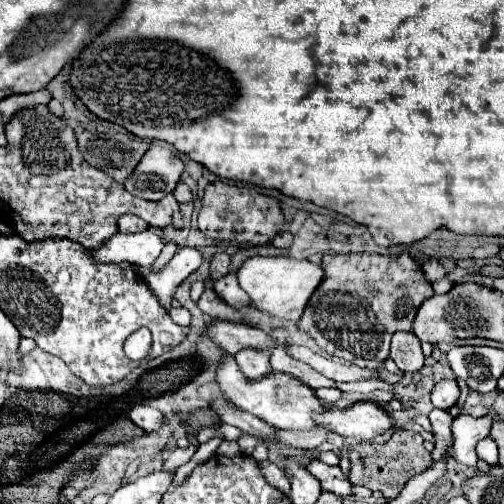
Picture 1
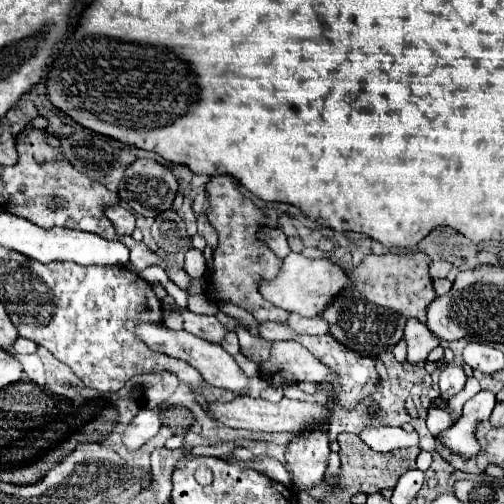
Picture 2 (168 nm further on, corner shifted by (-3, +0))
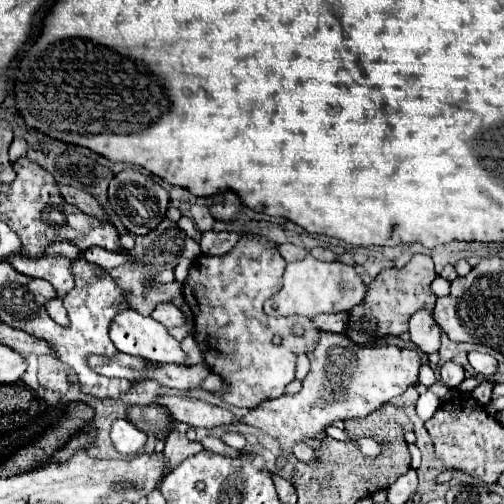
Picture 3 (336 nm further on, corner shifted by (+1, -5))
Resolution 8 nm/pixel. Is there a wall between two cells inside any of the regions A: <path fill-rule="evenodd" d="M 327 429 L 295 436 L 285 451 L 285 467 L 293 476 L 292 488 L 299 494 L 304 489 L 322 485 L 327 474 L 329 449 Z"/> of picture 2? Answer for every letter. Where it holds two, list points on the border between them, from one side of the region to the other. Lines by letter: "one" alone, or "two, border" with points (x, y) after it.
A: one

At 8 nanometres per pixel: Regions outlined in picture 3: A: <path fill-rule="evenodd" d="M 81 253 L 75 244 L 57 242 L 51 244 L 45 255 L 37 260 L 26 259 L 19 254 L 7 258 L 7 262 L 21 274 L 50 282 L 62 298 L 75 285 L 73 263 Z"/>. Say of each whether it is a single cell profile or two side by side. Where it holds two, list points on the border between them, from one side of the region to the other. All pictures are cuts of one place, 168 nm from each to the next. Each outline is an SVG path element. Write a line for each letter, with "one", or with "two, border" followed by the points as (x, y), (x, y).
A: two, border (44, 255), (68, 255), (74, 259)

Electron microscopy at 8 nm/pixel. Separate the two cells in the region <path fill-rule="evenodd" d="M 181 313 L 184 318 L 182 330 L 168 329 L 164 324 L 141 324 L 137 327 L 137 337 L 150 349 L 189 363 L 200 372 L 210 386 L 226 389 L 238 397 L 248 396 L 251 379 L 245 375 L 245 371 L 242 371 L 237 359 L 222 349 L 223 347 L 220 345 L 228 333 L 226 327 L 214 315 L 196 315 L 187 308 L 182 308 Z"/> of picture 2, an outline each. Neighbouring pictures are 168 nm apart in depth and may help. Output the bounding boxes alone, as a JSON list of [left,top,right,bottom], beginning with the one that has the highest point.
[[181,308,228,344],[137,324,251,397]]

